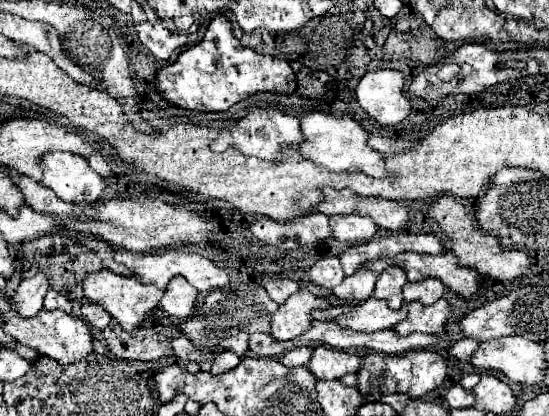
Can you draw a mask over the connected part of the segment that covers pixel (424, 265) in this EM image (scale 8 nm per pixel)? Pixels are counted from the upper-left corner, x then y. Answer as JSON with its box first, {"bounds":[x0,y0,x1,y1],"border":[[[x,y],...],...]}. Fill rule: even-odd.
{"bounds":[364,251,480,299],"border":[[[452,251],[440,255],[420,255],[420,253],[400,253],[390,259],[372,261],[364,267],[374,273],[382,273],[386,267],[398,265],[408,273],[408,281],[422,281],[426,277],[440,279],[446,289],[454,291],[462,299],[470,299],[480,291],[480,273],[470,267],[460,267]]]}

